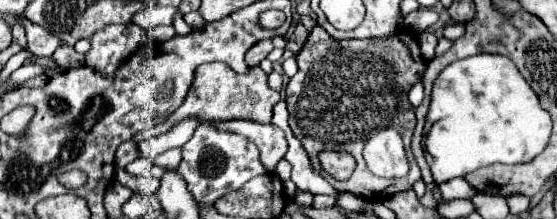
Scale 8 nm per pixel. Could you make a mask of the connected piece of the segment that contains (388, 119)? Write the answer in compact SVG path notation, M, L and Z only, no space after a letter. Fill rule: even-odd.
M315 25L311 35L307 37L305 45L297 53L297 61L299 61L299 71L287 83L287 89L285 89L287 109L289 109L289 127L293 129L293 135L301 141L303 149L307 151L307 155L313 163L313 169L319 173L317 153L321 149L349 151L357 159L357 169L351 175L351 179L335 181L327 173L323 175L337 191L349 191L349 193L359 195L359 197L387 197L387 195L393 195L397 191L411 189L413 183L421 177L421 171L419 171L419 165L417 165L415 159L409 159L411 167L409 167L407 177L401 177L397 181L389 181L389 179L373 177L373 173L367 169L367 165L363 161L361 151L363 151L363 145L365 145L365 137L371 133L371 129L377 129L377 127L393 127L403 137L407 137L405 133L409 133L409 143L411 143L411 135L413 135L417 119L415 119L413 105L407 101L407 93L409 93L411 85L417 83L419 75L425 71L425 59L419 51L415 35L409 33L409 31L401 31L393 39L363 39L363 41L347 39L347 41L337 41L337 39L329 37L329 33L325 33L325 29Z

